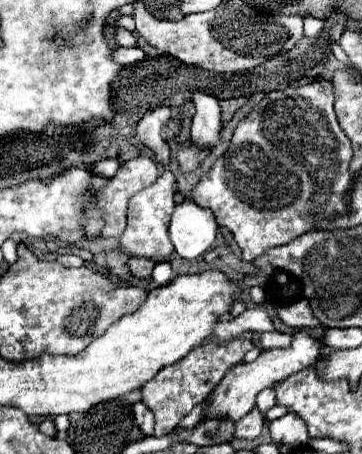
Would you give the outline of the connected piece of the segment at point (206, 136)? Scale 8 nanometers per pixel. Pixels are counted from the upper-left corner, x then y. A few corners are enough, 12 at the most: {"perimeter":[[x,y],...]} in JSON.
{"perimeter":[[193,96],[191,142],[213,148],[219,140],[221,110],[215,96]]}

